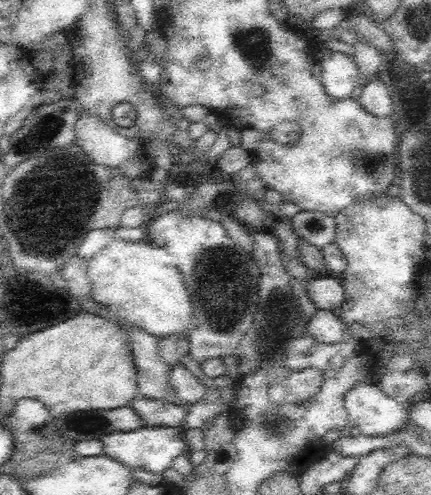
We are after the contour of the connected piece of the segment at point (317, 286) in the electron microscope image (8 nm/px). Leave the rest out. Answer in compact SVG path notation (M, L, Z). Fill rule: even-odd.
M315 276L306 282L307 300L314 310L332 311L344 301L344 287L340 278Z

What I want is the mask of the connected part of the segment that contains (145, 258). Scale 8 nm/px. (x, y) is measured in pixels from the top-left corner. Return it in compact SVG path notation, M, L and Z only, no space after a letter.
M113 239L103 250L98 252L95 258L88 261L88 286L92 289L92 300L98 304L107 306L116 314L115 320L128 328L139 328L156 338L164 336L186 334L192 324L192 302L188 290L184 286L184 280L178 272L178 266L174 264L172 256L149 241L129 242L123 239Z

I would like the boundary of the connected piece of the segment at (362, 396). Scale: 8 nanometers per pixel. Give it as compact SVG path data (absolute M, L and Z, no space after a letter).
M362 382L344 397L349 425L357 426L366 436L380 436L410 424L409 404L397 402L378 385Z

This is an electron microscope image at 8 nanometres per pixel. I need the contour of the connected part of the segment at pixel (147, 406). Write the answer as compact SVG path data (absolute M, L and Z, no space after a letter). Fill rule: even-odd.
M137 396L129 405L144 420L146 427L182 428L186 416L186 410L180 407L179 402L171 403L165 399Z

